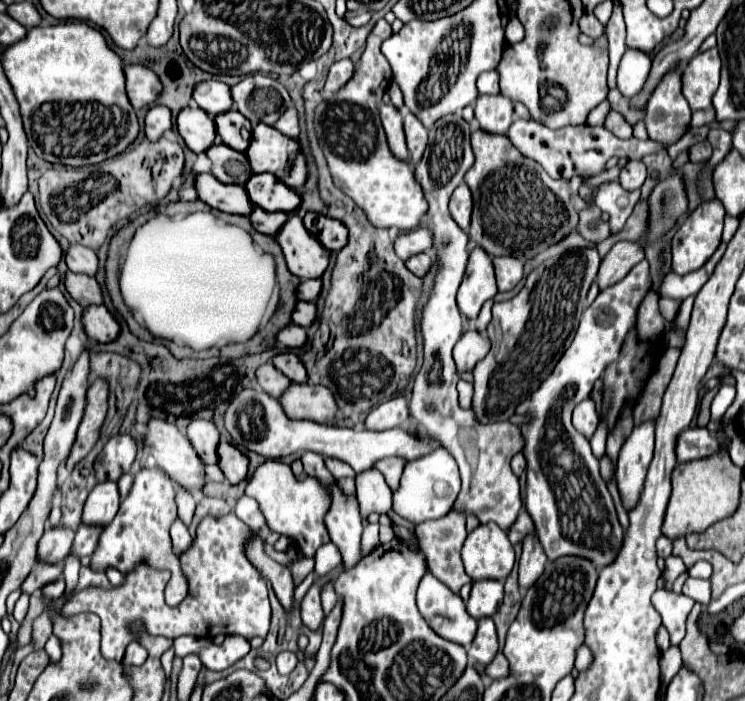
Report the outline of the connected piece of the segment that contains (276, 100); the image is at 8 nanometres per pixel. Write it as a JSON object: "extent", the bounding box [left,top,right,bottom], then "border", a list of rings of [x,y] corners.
{"extent":[231,74,291,126],"border":[[[247,74],[231,88],[237,110],[249,118],[253,126],[259,122],[275,124],[291,104],[289,92],[273,78],[263,74]]]}

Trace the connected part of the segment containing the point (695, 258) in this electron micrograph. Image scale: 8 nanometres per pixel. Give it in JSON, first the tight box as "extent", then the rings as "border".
{"extent":[671,200,725,276],"border":[[[719,200],[703,202],[689,214],[689,218],[681,224],[681,228],[675,232],[675,236],[671,240],[671,244],[673,244],[673,272],[675,274],[685,276],[685,274],[701,268],[711,258],[711,254],[717,250],[717,246],[721,242],[723,216],[725,216],[725,208]]]}

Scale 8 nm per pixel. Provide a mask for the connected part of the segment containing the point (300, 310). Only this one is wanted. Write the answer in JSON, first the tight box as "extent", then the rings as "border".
{"extent":[293,302,317,328],"border":[[[297,302],[295,306],[295,312],[293,312],[293,322],[303,326],[303,328],[309,328],[317,318],[317,306],[313,302]]]}

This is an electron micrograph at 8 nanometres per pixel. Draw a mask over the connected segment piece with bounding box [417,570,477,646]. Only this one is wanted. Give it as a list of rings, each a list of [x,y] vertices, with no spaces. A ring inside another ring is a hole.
[[[429,570],[421,578],[417,590],[417,606],[425,622],[443,638],[455,644],[469,646],[477,632],[477,620],[465,612],[465,602],[459,594],[447,590]]]

